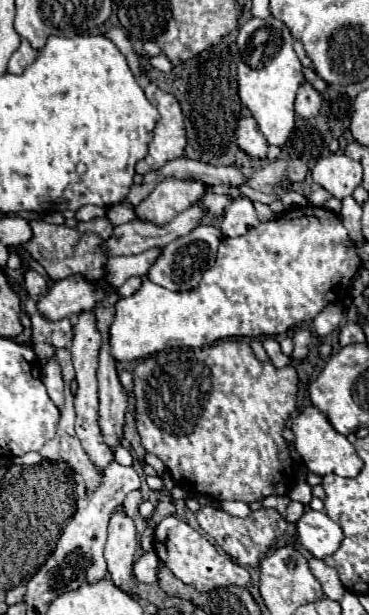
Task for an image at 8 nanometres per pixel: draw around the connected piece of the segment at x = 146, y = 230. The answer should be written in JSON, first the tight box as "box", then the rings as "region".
{"box":[105,205,205,255],"region":[[[193,205],[165,225],[135,219],[115,227],[113,237],[105,245],[109,249],[109,255],[135,255],[153,247],[165,247],[167,243],[195,229],[203,221],[203,217],[205,209],[201,205]]]}

